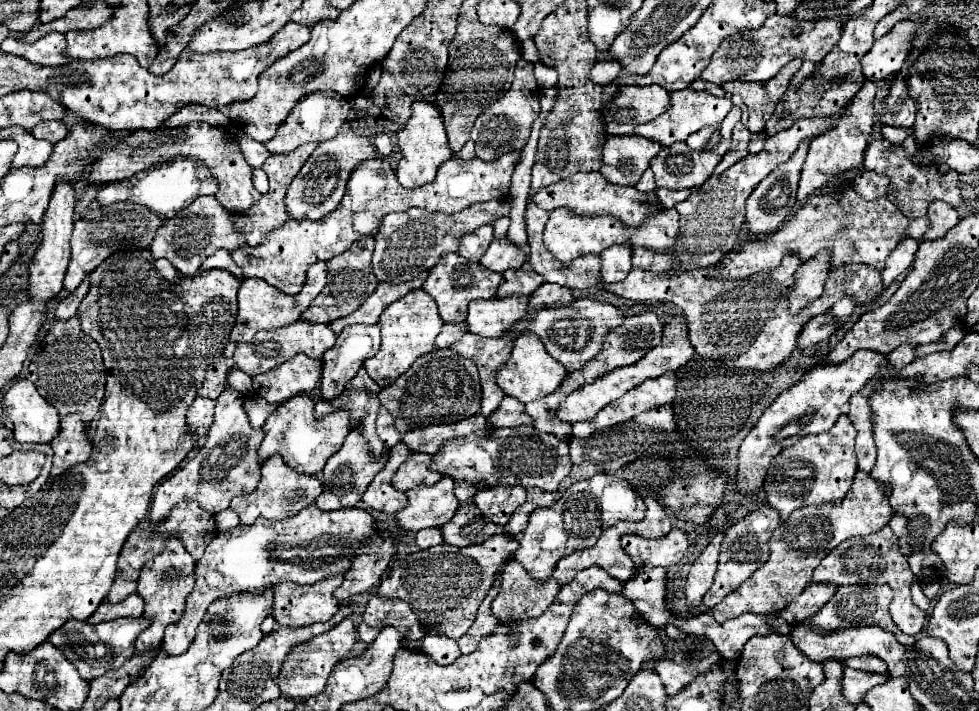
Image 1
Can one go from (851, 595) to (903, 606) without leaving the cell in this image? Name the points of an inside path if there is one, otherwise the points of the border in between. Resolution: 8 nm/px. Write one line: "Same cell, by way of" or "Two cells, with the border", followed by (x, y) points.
Two cells, with the border (838, 587), (842, 585), (890, 586), (894, 594), (894, 599), (889, 609), (891, 617), (900, 630), (905, 634), (915, 637)

